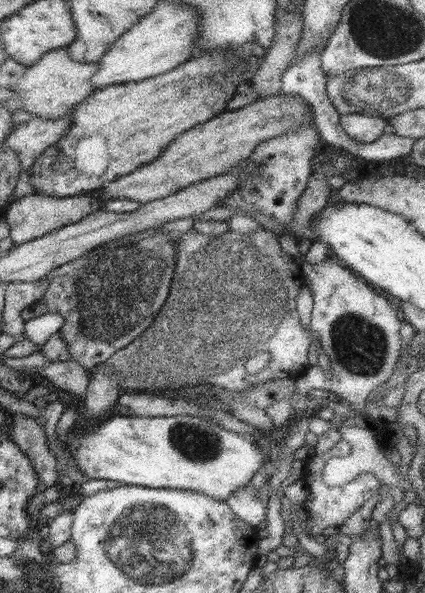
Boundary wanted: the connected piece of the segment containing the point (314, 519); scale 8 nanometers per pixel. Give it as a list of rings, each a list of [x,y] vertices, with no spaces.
[[[340,439],[328,449],[327,452],[314,454],[303,462],[304,470],[300,479],[304,482],[308,491],[308,496],[310,496],[307,513],[309,514],[310,535],[312,537],[321,536],[322,530],[328,528],[328,526],[340,526],[346,518],[348,518],[355,510],[358,510],[366,500],[372,497],[381,486],[379,480],[369,473],[358,474],[351,481],[340,486],[326,486],[324,484],[321,476],[325,461],[332,456],[346,456],[349,452],[349,444]]]

